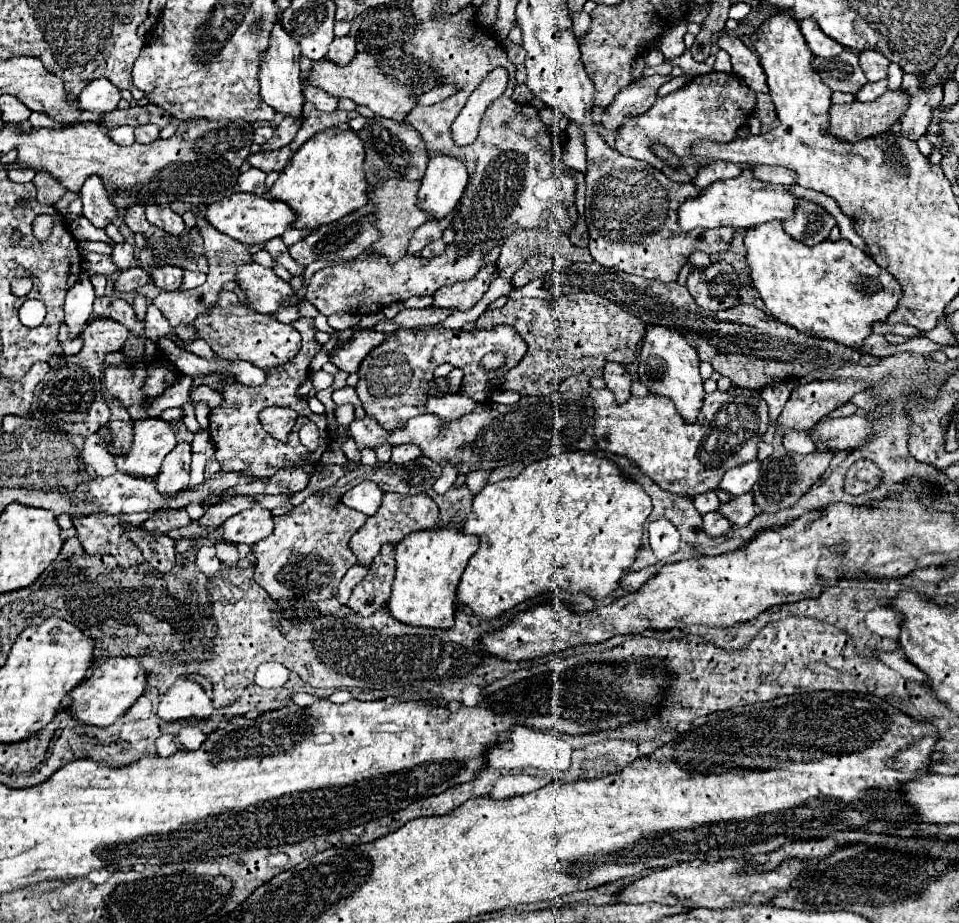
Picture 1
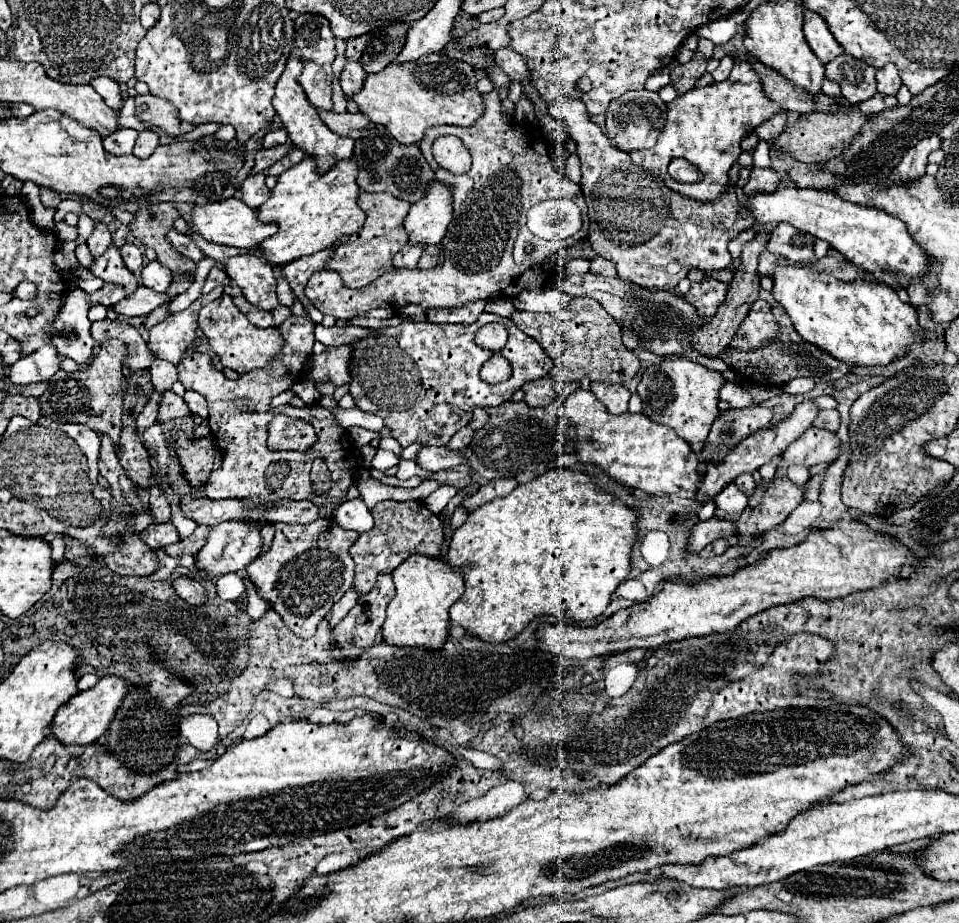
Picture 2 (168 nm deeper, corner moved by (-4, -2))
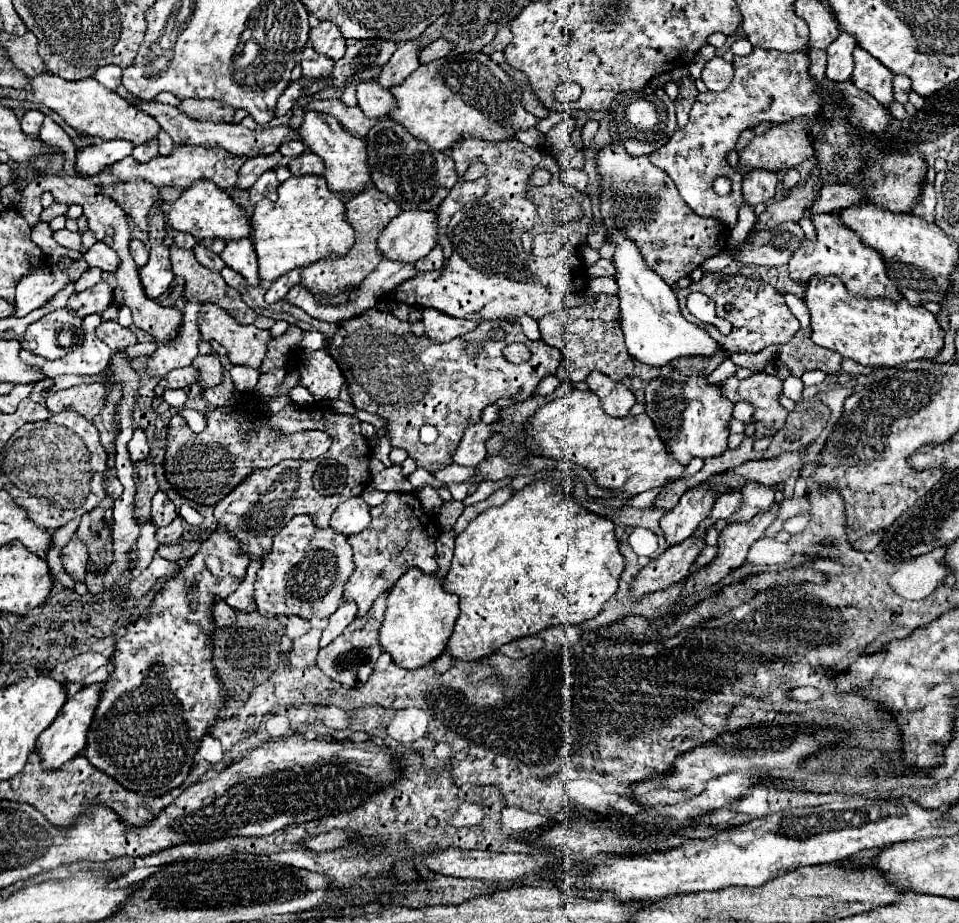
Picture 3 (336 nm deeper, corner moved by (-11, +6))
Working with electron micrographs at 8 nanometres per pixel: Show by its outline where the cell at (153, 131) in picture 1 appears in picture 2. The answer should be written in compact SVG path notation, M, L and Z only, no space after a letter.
M143 129L143 131L139 131L139 137L137 137L137 143L135 143L133 155L145 159L145 157L149 157L155 151L157 145L159 145L159 135L155 131Z

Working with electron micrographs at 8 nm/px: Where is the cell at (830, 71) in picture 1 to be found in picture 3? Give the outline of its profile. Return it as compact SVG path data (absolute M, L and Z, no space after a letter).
M854 49L854 63L856 69L852 73L852 83L876 97L884 107L890 107L894 103L894 91L892 91L892 71L884 67L878 59L868 55L864 49Z

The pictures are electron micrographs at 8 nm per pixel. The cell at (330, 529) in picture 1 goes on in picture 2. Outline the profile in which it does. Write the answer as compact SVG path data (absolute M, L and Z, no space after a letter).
M321 517L307 525L275 523L271 547L249 563L247 575L297 637L313 637L319 621L353 587L355 563L349 557L349 547L357 537L357 531L339 527L331 517Z

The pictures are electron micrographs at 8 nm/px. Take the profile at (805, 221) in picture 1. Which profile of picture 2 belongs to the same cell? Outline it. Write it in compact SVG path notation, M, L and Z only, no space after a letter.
M779 223L771 233L767 249L789 261L815 261L813 245L817 237L813 235L795 235L795 229L789 223Z

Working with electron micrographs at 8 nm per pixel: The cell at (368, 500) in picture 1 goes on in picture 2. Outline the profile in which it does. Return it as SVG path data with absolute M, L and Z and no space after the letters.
M363 497L349 499L349 501L343 501L341 505L337 505L333 519L337 521L337 525L341 525L345 529L359 531L359 533L365 533L375 525L373 513L367 507L367 503L363 501Z

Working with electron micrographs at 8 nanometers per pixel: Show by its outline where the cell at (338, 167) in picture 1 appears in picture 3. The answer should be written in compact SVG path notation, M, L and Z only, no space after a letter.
M290 177L278 187L278 201L276 203L256 203L252 211L252 241L254 251L258 257L258 273L262 281L276 281L280 275L296 269L296 267L308 267L320 259L326 257L342 257L348 253L348 249L354 243L354 231L348 227L348 221L344 219L344 205L350 199L348 193L334 195L328 191L324 177Z

